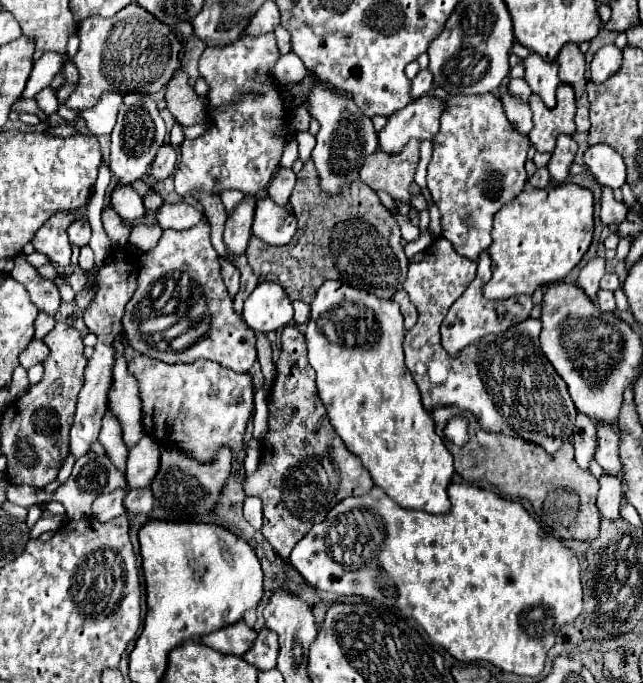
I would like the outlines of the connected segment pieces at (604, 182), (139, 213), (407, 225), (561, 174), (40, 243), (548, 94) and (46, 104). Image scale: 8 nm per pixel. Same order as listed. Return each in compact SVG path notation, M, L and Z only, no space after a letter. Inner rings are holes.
M592 145L584 153L584 165L592 171L596 181L602 187L620 189L626 181L626 167L620 157L610 145Z
M118 187L112 191L112 207L126 221L140 221L144 217L142 197L132 187Z
M390 210L390 211L392 211L392 214L394 215L394 217L396 217L396 220L398 221L402 238L404 238L407 242L415 240L420 233L419 228L413 226L410 220L402 217L398 213L398 210Z
M560 135L558 141L556 141L556 149L552 153L552 159L550 163L546 165L548 171L550 171L550 177L552 181L556 183L562 183L566 177L568 177L568 169L574 161L574 155L576 155L576 141L570 137L570 135Z
M58 211L54 213L34 235L32 245L36 251L44 253L50 257L50 261L54 265L60 267L68 267L70 265L70 243L68 243L68 235L66 229L74 223L74 221L88 221L84 215L76 213L76 211Z
M530 53L526 59L522 59L524 69L526 69L526 81L534 93L542 97L546 107L556 105L556 87L560 83L558 79L558 63L544 61L538 53Z
M44 89L36 95L36 101L38 101L38 107L40 111L44 111L46 115L54 115L58 111L58 103L56 103L56 97L54 97L54 91L52 89Z

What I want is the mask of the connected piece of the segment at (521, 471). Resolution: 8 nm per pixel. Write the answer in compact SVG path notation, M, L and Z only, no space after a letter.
M468 421L468 431L474 439L468 439L464 447L448 447L454 455L454 469L462 481L470 485L486 483L488 487L496 487L502 497L530 501L534 513L554 529L554 537L558 539L594 541L598 537L600 515L596 509L596 493L600 485L590 471L582 471L576 465L572 443L548 455L542 447L518 437L486 433L476 421Z

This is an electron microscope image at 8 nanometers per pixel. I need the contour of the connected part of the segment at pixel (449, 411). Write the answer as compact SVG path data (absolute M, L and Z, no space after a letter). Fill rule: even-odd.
M440 407L440 409L434 409L432 417L434 417L434 423L436 423L436 433L438 433L438 435L444 437L444 429L446 429L446 425L448 425L448 419L454 417L456 411L458 411L458 409L454 409L454 407Z

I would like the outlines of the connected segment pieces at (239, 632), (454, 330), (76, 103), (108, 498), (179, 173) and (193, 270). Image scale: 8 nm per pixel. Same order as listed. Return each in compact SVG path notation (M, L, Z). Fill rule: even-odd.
M238 621L238 625L232 625L218 633L210 633L202 637L202 643L212 649L218 649L224 655L242 657L248 649L252 649L256 637L258 633L254 629L250 629L244 621Z
M484 251L478 257L478 273L476 279L468 285L468 289L462 293L462 297L450 307L444 323L442 323L442 347L446 349L448 355L458 357L462 349L472 345L474 341L486 337L486 335L498 335L512 325L526 321L532 311L532 299L530 297L516 297L516 299L506 299L506 301L486 301L482 297L482 285L486 283L490 273L490 257L488 251Z
M130 3L130 7L124 7L114 17L88 17L78 23L78 33L80 49L70 61L76 65L80 79L66 99L66 107L70 109L92 109L104 91L122 95L158 93L174 77L184 57L184 47L176 41L174 31L138 3Z
M116 489L108 495L102 495L98 497L94 503L92 503L92 515L98 519L98 521L110 521L122 513L126 513L124 509L124 497L126 497L128 489Z
M274 33L246 35L230 47L204 49L198 71L208 83L212 123L200 137L180 145L180 163L174 173L178 195L192 197L196 191L220 195L226 189L256 195L268 187L288 143L288 135L280 135L280 131L290 127L282 87L272 73L278 59Z
M196 225L190 231L174 231L174 229L168 229L160 237L158 245L154 249L146 251L140 257L138 287L136 287L132 299L126 305L126 313L124 313L122 325L124 325L124 333L126 333L128 343L136 351L140 351L142 355L148 355L152 359L164 361L164 363L192 363L196 359L210 359L210 361L220 363L226 369L244 373L256 361L254 333L234 313L232 299L228 297L228 291L226 291L224 281L220 277L220 257L218 257L218 253L214 251L214 247L210 243L210 225ZM176 271L188 273L202 287L202 295L204 295L204 299L208 303L208 313L212 317L212 323L210 323L208 333L198 343L194 343L192 347L182 349L182 351L172 351L172 349L158 351L158 347L156 347L156 343L152 339L152 331L150 329L142 329L142 327L148 327L148 323L144 323L144 315L140 315L140 301L144 301L150 295L150 289L152 289L152 285L158 279L166 277L168 273L176 273Z

